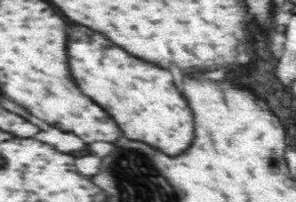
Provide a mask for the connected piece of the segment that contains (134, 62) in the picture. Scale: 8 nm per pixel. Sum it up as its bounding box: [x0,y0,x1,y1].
[68,28,194,156]

